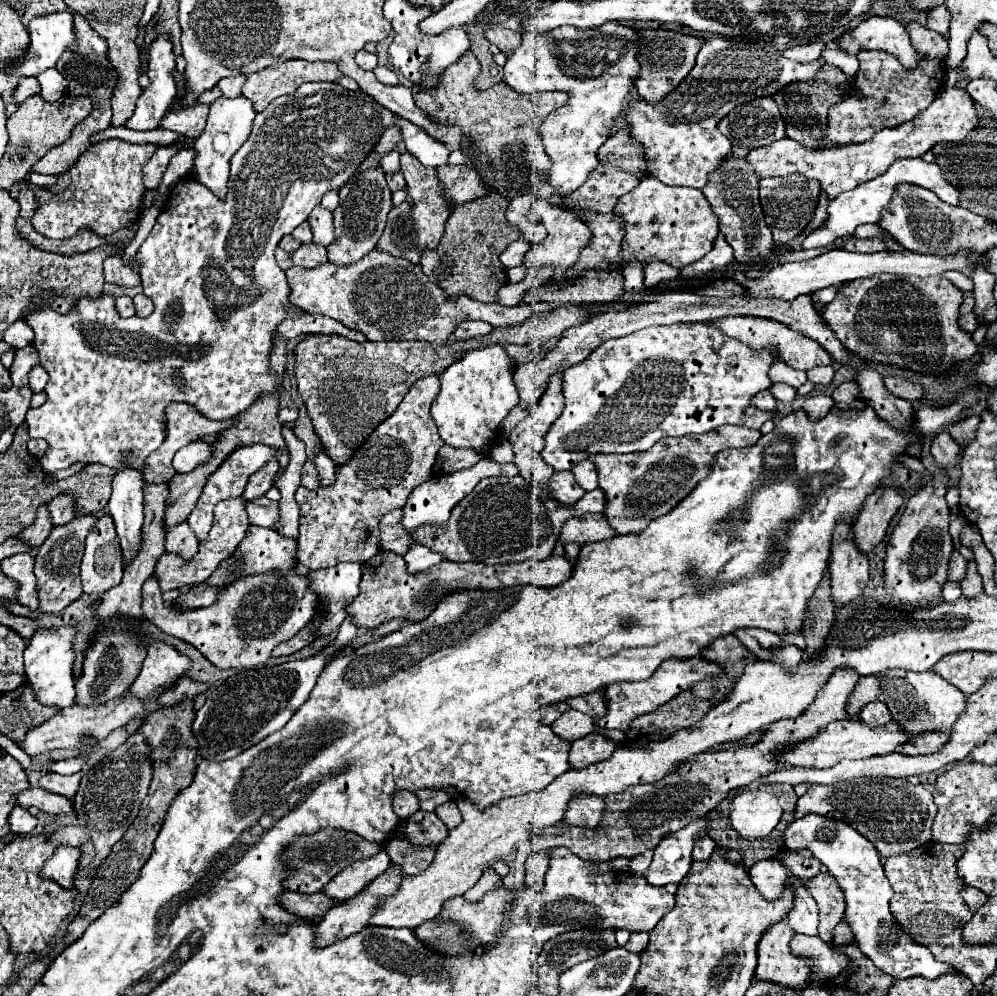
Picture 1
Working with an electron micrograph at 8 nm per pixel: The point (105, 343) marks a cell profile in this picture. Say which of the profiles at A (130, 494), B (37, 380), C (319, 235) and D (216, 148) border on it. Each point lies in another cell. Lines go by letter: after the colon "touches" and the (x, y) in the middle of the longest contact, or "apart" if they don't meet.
A: touches (127, 466)
B: touches (47, 373)
C: touches (312, 210)
D: touches (229, 167)

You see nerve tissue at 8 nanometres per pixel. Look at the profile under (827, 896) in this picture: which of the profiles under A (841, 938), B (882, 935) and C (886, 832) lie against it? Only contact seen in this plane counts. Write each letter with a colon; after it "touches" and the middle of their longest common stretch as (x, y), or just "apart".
A: touches (834, 929)
B: touches (842, 890)
C: apart

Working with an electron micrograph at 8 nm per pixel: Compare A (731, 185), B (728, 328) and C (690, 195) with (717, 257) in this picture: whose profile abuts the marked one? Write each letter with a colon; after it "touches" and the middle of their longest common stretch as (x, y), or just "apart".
A: touches (728, 244)
B: apart
C: touches (706, 253)

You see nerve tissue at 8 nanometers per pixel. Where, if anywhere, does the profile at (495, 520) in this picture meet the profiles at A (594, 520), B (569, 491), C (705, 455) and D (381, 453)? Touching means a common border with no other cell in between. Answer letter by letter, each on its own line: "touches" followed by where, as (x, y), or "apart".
A: touches (583, 514)
B: touches (570, 503)
C: touches (605, 498)
D: touches (379, 525)

